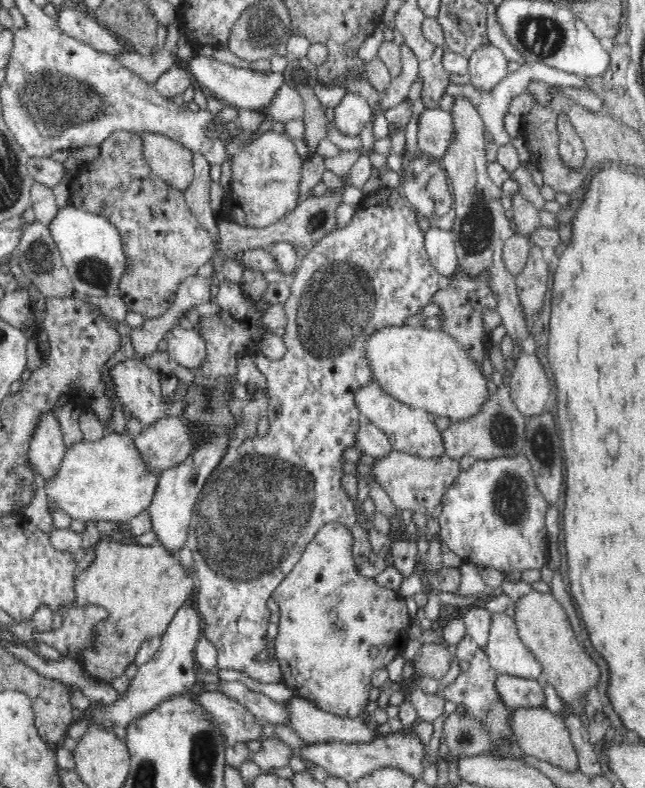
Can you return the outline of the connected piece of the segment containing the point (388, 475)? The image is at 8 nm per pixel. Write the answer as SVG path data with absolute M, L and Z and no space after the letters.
M392 450L384 458L374 458L371 474L390 496L396 508L413 514L432 514L444 496L445 490L460 472L459 461L444 453L435 457L414 456L407 452Z

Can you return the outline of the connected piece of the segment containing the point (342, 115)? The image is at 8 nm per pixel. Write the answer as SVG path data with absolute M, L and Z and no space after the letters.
M346 92L340 103L333 108L334 120L332 127L346 136L356 136L362 132L364 124L372 118L369 102L356 93Z

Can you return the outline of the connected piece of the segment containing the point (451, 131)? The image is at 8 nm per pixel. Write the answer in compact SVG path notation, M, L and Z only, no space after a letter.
M426 108L418 119L417 150L423 157L438 162L452 146L457 128L446 111Z

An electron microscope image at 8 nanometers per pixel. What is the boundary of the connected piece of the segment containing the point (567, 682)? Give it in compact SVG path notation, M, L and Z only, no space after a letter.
M534 588L512 604L513 619L521 641L532 651L542 665L542 680L550 683L561 699L570 702L584 702L588 693L596 687L600 671L594 657L583 645L578 643L564 608L552 593L541 592Z

